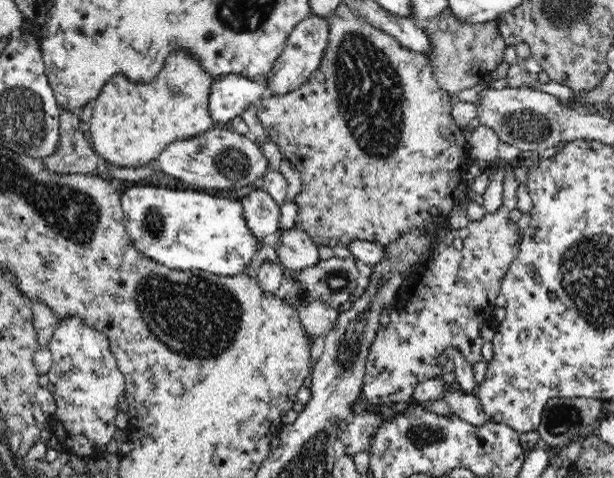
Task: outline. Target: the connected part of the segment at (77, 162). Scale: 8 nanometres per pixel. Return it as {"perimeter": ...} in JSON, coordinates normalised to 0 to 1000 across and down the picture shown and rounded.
{"perimeter":[[[103,234],[98,266],[98,289],[88,322],[70,333],[72,347],[98,364],[134,362],[156,364],[160,320],[153,316],[143,282],[129,268],[130,251],[122,238]]]}

